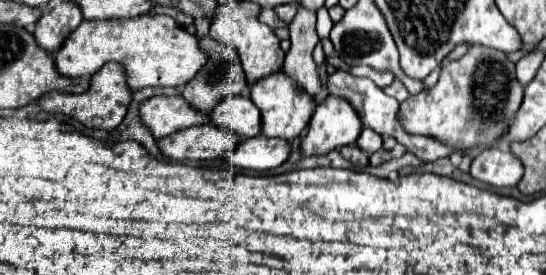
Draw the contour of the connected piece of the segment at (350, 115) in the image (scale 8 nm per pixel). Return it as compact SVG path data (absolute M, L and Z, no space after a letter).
M325 98L315 108L307 134L301 138L303 156L321 156L341 146L353 144L361 134L361 122L349 102Z

